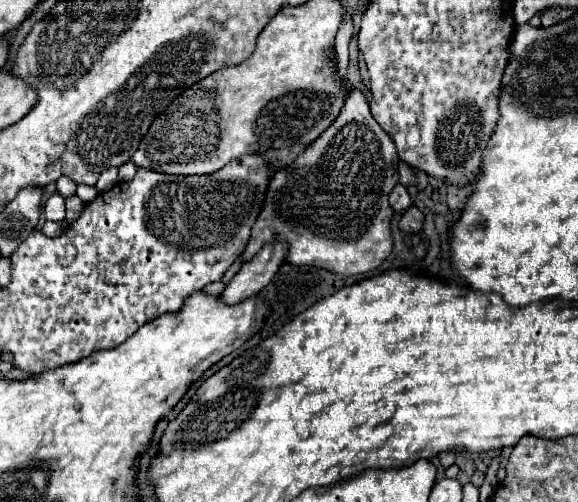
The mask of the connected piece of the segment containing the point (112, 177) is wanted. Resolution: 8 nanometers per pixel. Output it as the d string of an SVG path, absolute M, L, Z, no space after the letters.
M106 168L100 174L100 178L96 182L96 188L98 188L98 192L104 192L104 190L112 188L112 184L116 184L116 182L118 182L118 168Z

